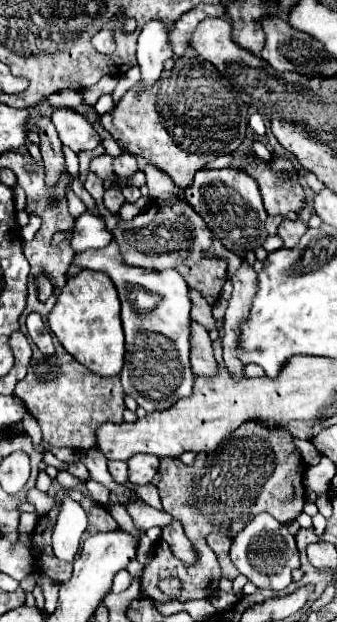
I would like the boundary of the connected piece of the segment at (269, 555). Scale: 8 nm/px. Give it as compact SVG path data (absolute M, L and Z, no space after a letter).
M260 513L256 515L232 541L230 547L230 557L232 563L236 565L236 569L248 577L248 581L252 581L256 587L264 587L264 589L274 589L274 591L282 591L288 587L288 583L292 581L290 573L292 569L300 567L300 559L298 559L298 551L296 551L296 541L294 537L288 533L288 527L278 523L274 517Z

